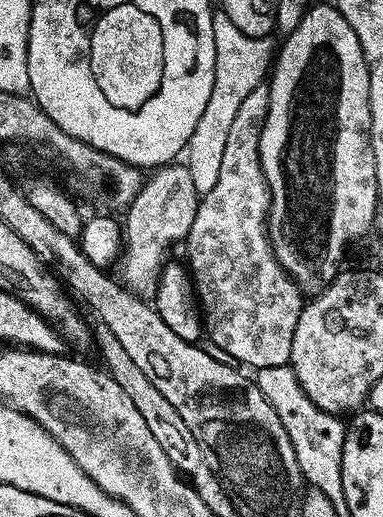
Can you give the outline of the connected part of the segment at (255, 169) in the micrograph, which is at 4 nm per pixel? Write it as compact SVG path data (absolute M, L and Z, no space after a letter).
M268 85L260 86L247 96L246 102L239 108L227 139L218 183L212 192L202 197L200 210L187 239L191 262L189 270L207 338L209 336L222 355L227 354L228 359L251 366L256 371L289 366L295 328L305 307L304 291L279 264L268 235L270 190L262 171L261 136L270 106L269 89Z

